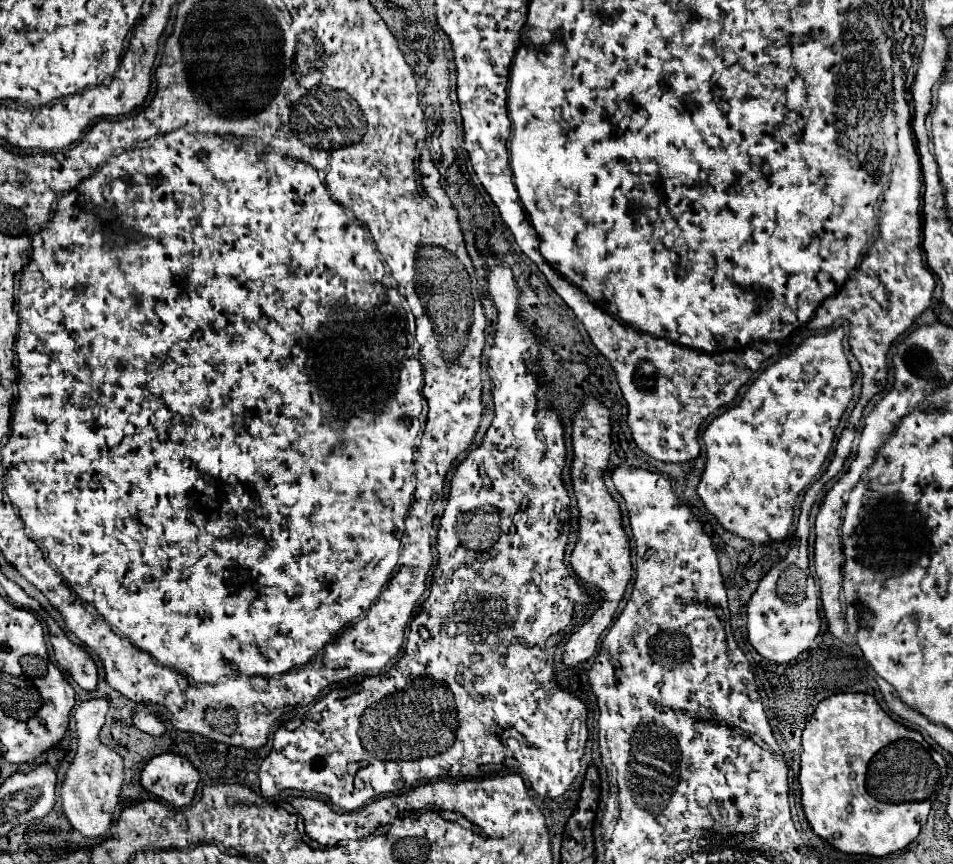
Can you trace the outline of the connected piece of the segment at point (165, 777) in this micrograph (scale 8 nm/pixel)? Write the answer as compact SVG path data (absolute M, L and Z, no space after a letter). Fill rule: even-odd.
M159 754L143 768L141 784L159 800L179 808L193 800L199 784L199 772L185 756Z

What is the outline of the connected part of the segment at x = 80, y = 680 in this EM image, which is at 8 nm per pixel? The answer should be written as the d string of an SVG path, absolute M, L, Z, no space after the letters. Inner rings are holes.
M45 614L45 622L49 626L49 640L53 644L53 652L55 658L59 662L59 666L83 688L83 690L95 690L97 686L97 666L91 660L91 656L87 656L77 644L73 644L63 630L57 626L57 622Z

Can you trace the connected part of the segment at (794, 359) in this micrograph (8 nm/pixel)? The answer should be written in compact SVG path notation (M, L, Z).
M841 326L827 334L805 338L795 350L765 368L737 406L723 412L707 426L703 434L707 462L697 494L725 530L753 544L769 544L787 536L789 526L793 524L795 500L819 474L831 450L835 428L851 400L853 372L845 358L841 340Z

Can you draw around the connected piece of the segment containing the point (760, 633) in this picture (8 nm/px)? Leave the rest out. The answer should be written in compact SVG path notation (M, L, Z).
M793 542L783 562L775 564L767 576L759 582L747 604L747 632L751 646L767 660L785 664L809 650L813 640L819 636L819 596L815 580L809 574L809 552L807 542Z

